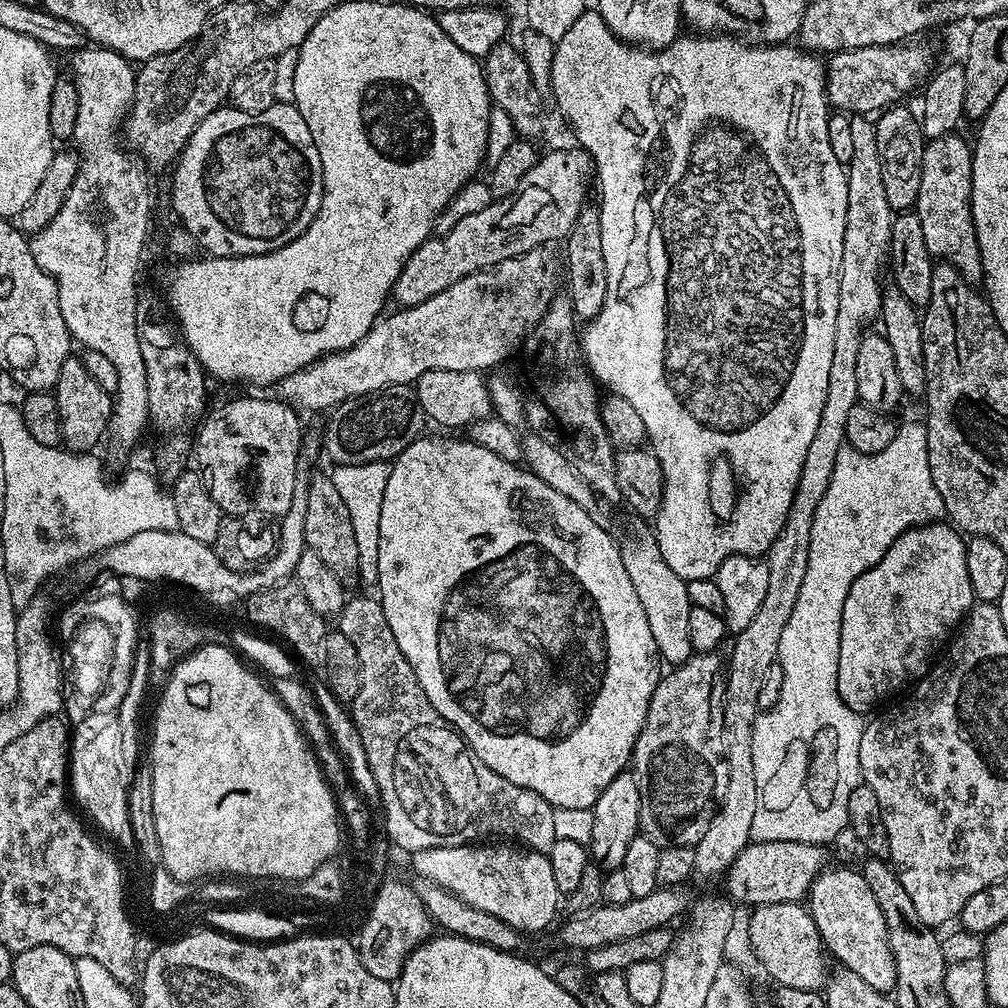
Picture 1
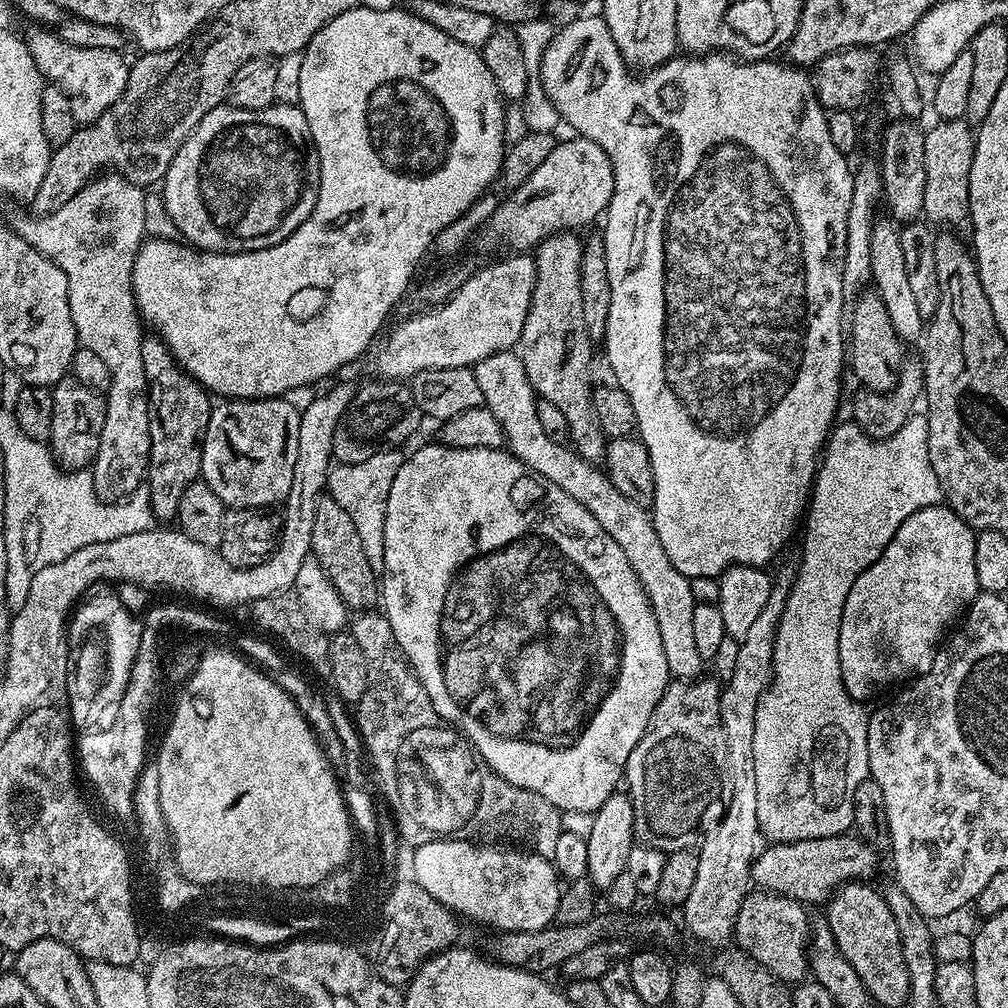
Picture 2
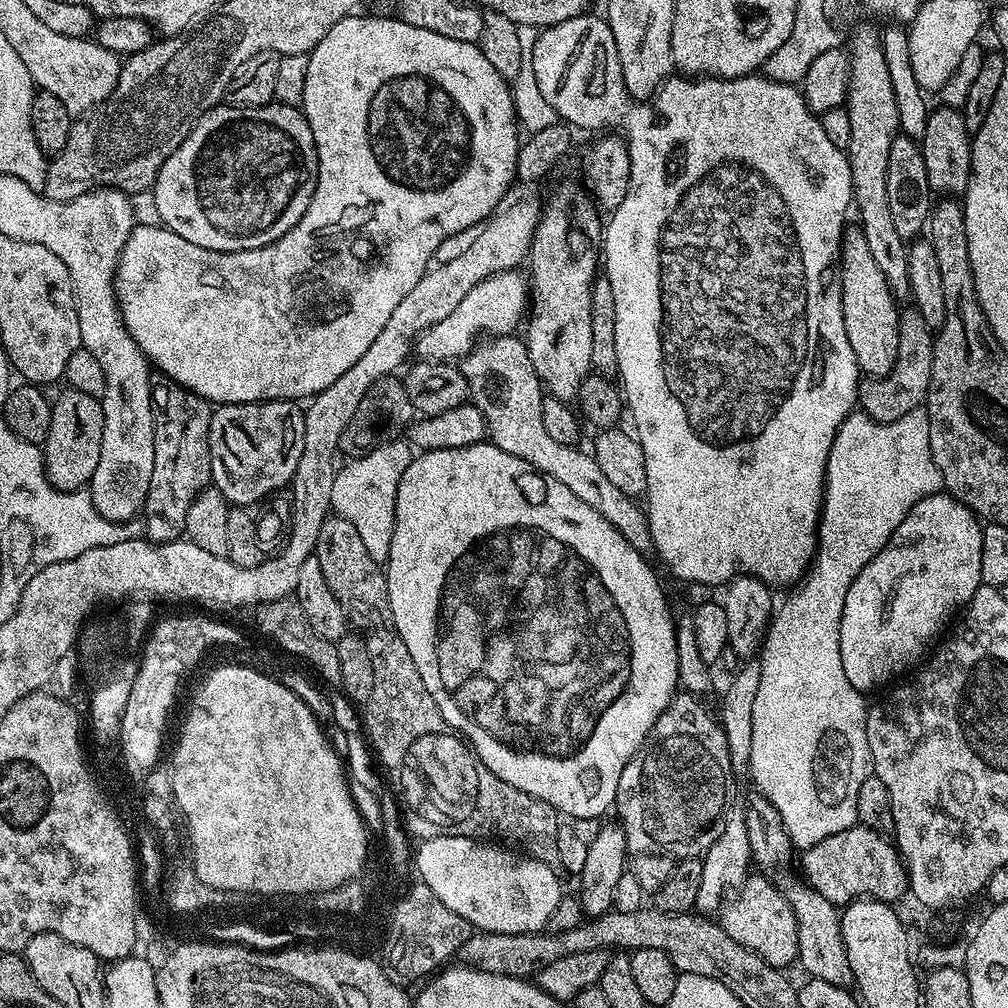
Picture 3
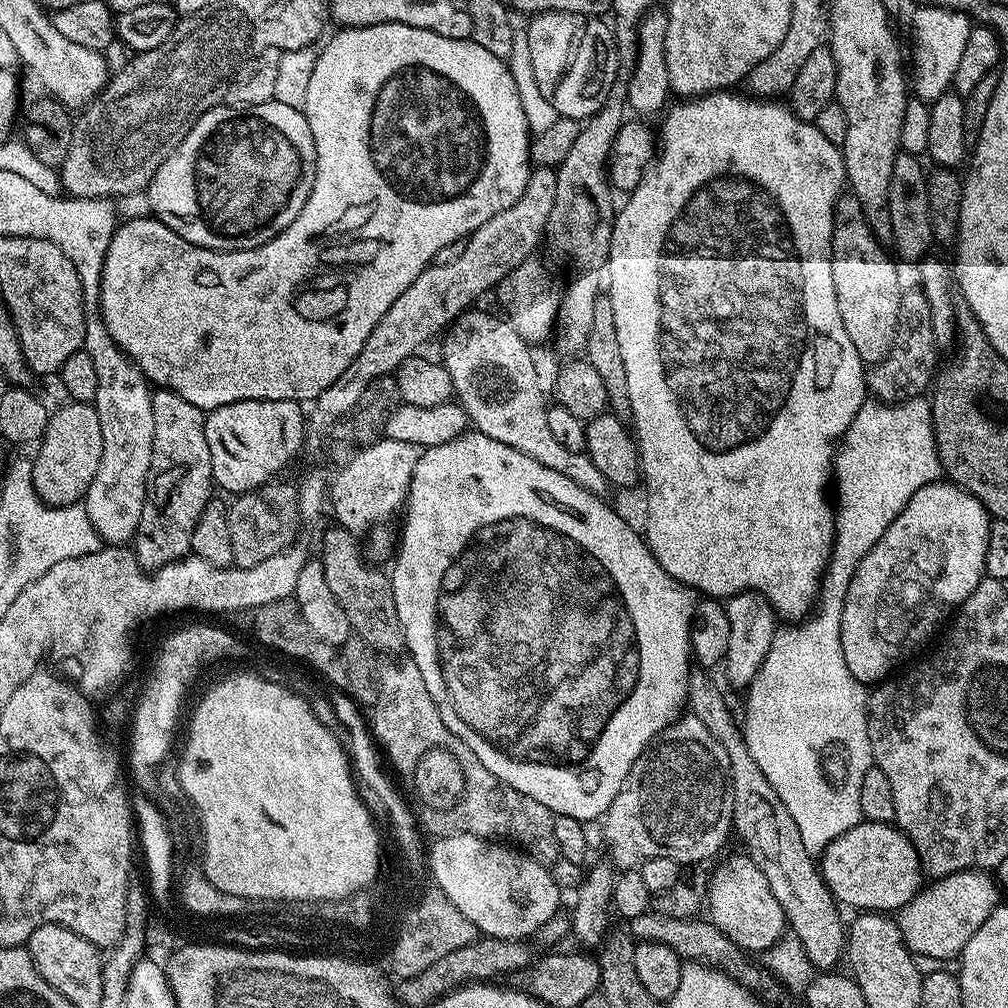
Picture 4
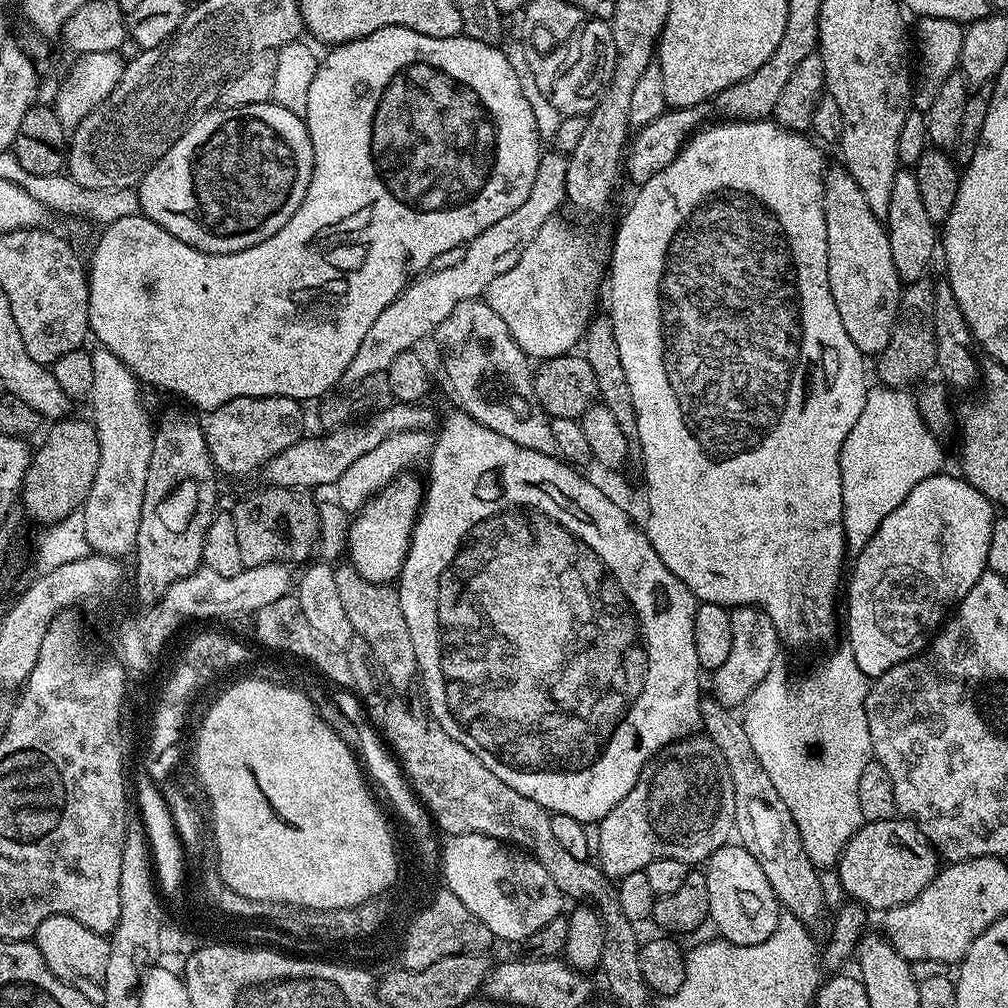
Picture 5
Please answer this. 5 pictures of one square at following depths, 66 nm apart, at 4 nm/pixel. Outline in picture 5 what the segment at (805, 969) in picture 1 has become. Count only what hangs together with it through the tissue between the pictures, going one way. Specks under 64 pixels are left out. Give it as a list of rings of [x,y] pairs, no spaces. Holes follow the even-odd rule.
[[[729,842],[714,850],[703,868],[706,890],[710,890],[708,915],[720,931],[717,933],[729,944],[738,946],[758,946],[758,942],[766,942],[780,921],[782,905],[776,899],[770,882],[766,882],[762,866],[754,862],[754,854],[747,852],[739,842]]]

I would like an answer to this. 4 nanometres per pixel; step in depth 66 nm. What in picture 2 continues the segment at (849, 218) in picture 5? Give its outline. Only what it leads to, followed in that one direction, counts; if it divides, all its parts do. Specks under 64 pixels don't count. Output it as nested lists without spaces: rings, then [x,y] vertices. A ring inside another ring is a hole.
[[[875,291],[857,295],[854,303],[846,324],[846,360],[850,372],[864,383],[861,385],[867,391],[889,392],[900,377],[900,368],[906,359],[905,345],[890,322],[890,314],[886,314],[886,306],[882,306],[882,298],[876,296]]]

